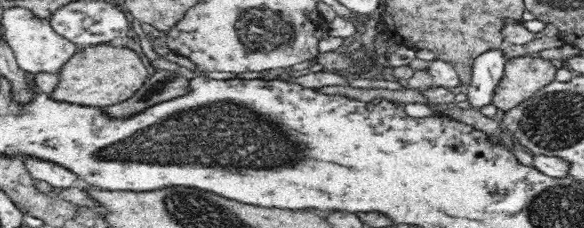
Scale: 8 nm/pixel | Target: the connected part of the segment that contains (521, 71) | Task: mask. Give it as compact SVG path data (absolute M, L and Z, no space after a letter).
M523 55L520 57L507 58L503 76L493 91L490 103L499 110L511 110L520 102L523 102L526 98L535 94L541 87L547 86L550 82L555 81L557 70L550 60L543 59L539 56Z

